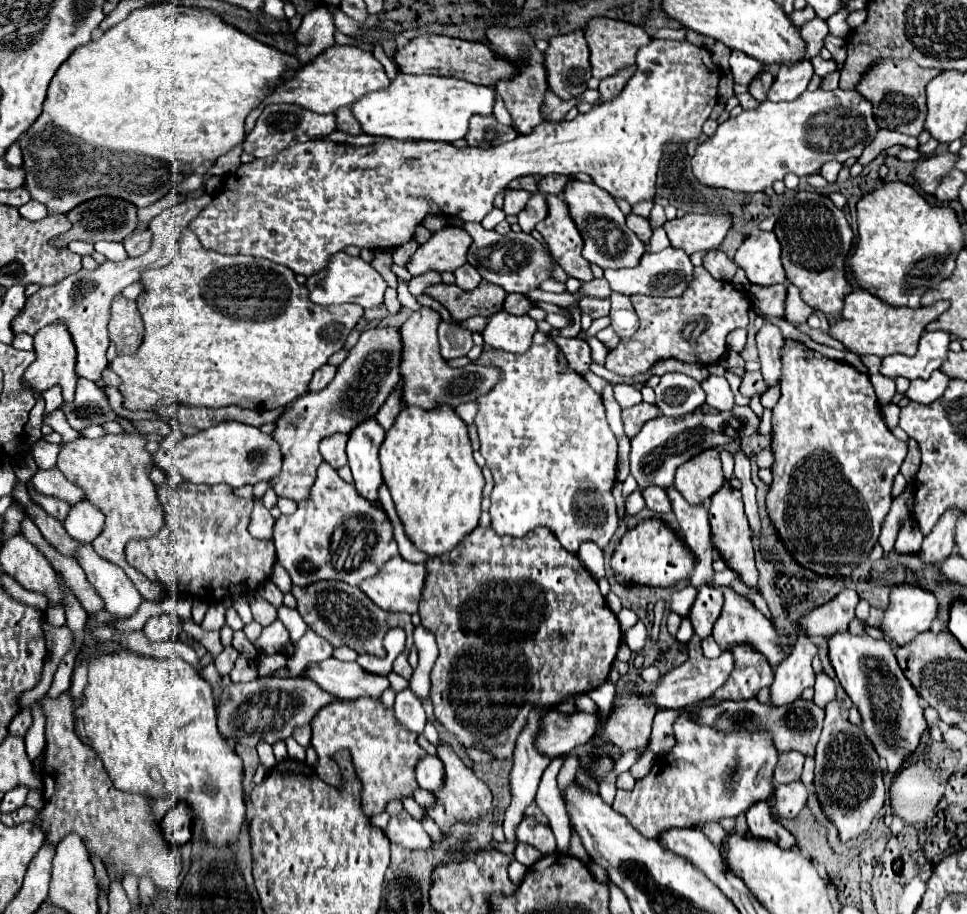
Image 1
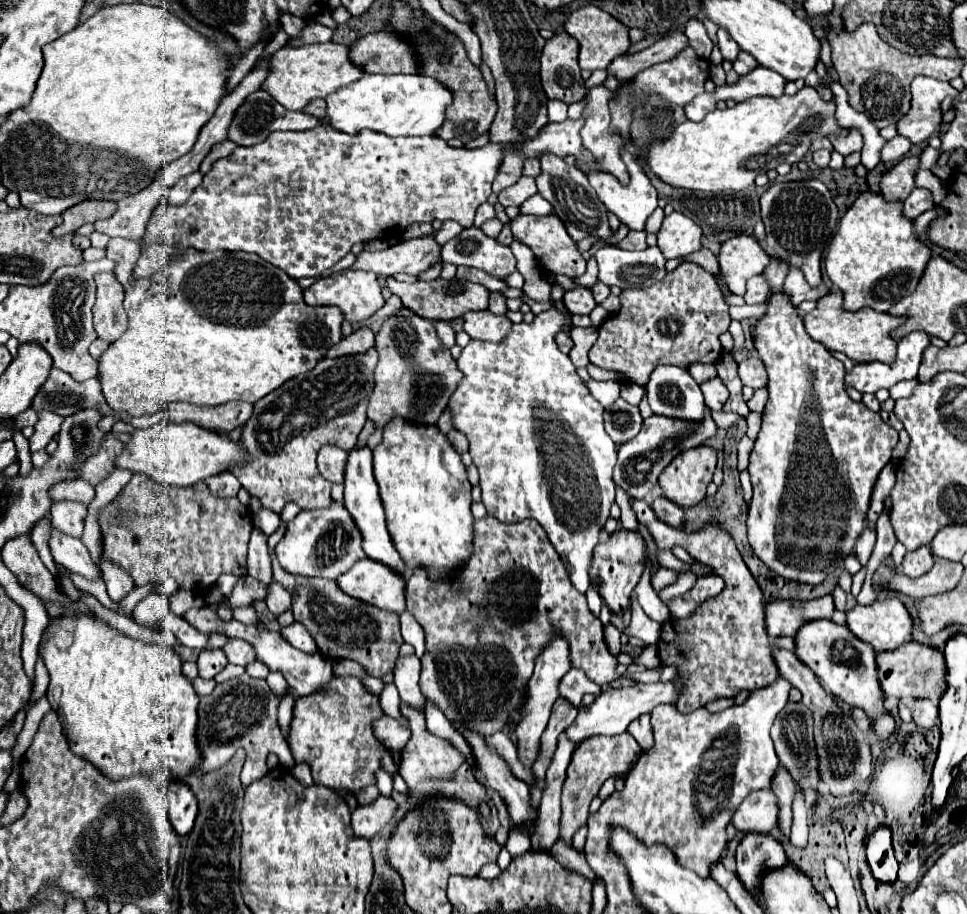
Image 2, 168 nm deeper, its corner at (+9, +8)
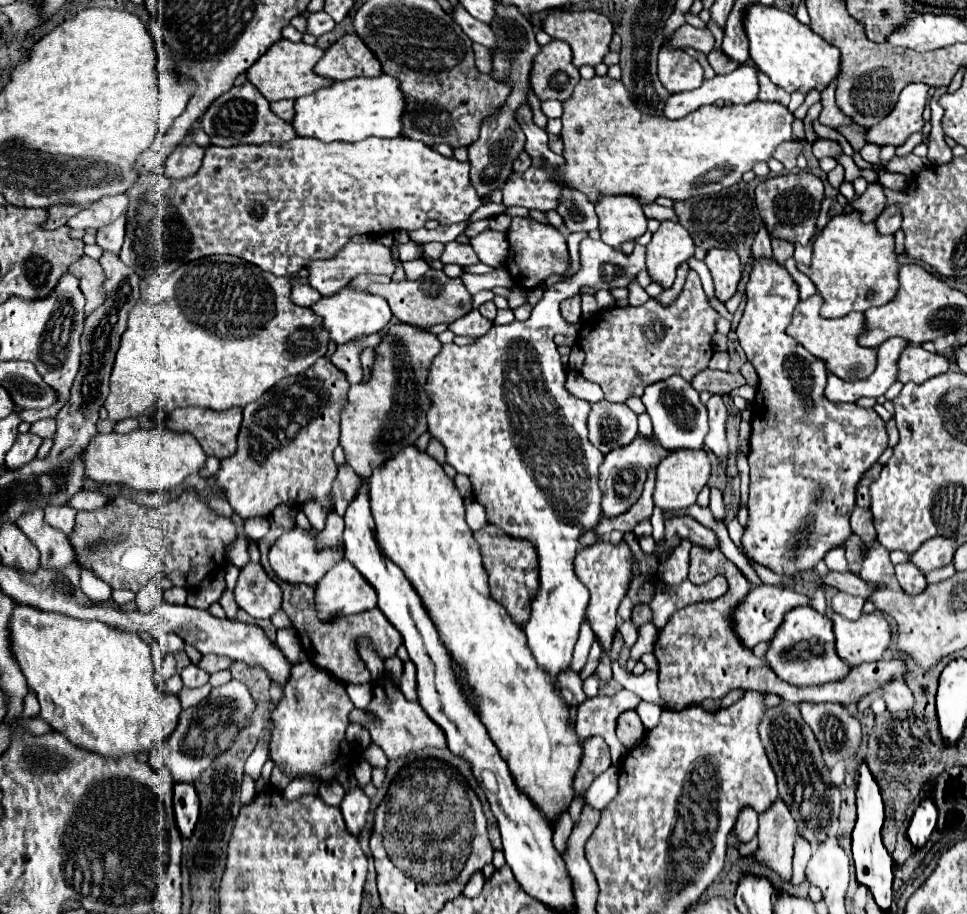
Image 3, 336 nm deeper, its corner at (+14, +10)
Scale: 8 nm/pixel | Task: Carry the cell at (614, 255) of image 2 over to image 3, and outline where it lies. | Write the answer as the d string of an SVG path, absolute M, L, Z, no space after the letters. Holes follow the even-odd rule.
M592 238L580 242L580 264L582 268L572 278L560 280L544 292L544 298L534 306L532 316L526 322L514 320L512 324L492 326L486 336L476 338L476 342L468 346L444 344L442 352L432 362L426 384L432 398L432 408L428 410L428 432L446 446L446 462L472 480L474 498L484 506L488 522L504 528L510 536L532 540L538 550L540 592L532 602L532 616L524 626L524 632L528 648L552 682L556 682L560 672L570 666L578 630L586 616L588 588L584 588L574 572L574 558L580 548L580 536L592 530L602 518L598 468L604 462L604 454L588 440L586 420L590 414L590 402L572 396L564 388L566 368L560 362L554 336L560 333L578 336L580 325L570 324L560 317L558 306L564 298L578 294L582 286L590 286L594 290L608 290L616 286L626 288L632 280L636 280L638 272L648 270L644 246L638 244L628 256L622 250L610 248L602 240Z

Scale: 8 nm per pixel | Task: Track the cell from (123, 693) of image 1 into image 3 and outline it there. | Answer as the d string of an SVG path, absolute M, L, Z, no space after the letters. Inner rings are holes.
M18 606L14 610L10 630L14 656L28 680L28 686L40 700L42 718L54 730L62 732L74 746L106 758L120 758L126 754L154 750L176 728L182 712L180 700L176 694L166 694L154 682L152 648L138 634L120 632L98 620L86 622L58 612L42 612L30 606Z

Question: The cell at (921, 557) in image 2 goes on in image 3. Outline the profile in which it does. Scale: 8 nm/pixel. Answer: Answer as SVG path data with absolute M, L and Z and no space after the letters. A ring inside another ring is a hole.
M910 560L896 566L896 578L908 594L918 594L926 588L926 576Z

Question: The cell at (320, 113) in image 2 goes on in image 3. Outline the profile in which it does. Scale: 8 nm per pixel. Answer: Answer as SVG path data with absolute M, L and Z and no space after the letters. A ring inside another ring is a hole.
M280 100L272 104L272 110L282 118L282 120L294 120L296 110L294 110L294 100Z

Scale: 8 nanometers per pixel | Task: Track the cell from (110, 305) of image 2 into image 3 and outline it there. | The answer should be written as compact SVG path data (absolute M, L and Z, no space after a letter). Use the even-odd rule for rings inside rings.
M82 256L70 266L70 272L80 278L80 290L86 296L86 314L90 316L96 308L104 304L104 270L98 260Z

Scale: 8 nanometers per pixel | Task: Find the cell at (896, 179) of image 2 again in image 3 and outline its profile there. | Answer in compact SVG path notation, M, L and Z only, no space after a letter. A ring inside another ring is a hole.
M870 182L866 192L852 202L852 208L862 214L864 222L872 222L886 208L886 194L880 182Z

